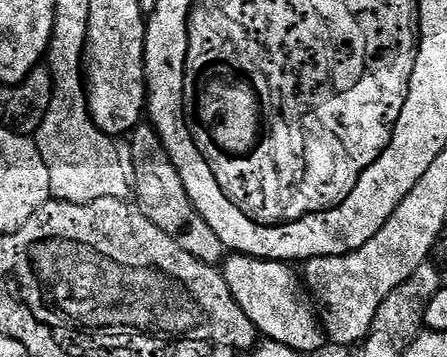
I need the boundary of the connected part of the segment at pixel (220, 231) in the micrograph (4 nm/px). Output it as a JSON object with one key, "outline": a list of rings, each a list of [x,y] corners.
{"outline":[[[190,126],[184,127],[184,132],[156,132],[162,138],[162,146],[166,146],[166,154],[170,154],[170,162],[174,162],[174,170],[178,170],[178,178],[182,178],[182,186],[186,186],[186,194],[190,202],[202,214],[202,218],[222,238],[225,249],[242,256],[253,256],[259,260],[279,260],[293,262],[302,256],[302,228],[299,223],[285,224],[283,222],[259,222],[252,224],[253,217],[245,212],[229,198],[218,186],[214,178],[214,170],[210,170],[210,162],[200,152],[196,140],[192,136]]]}

